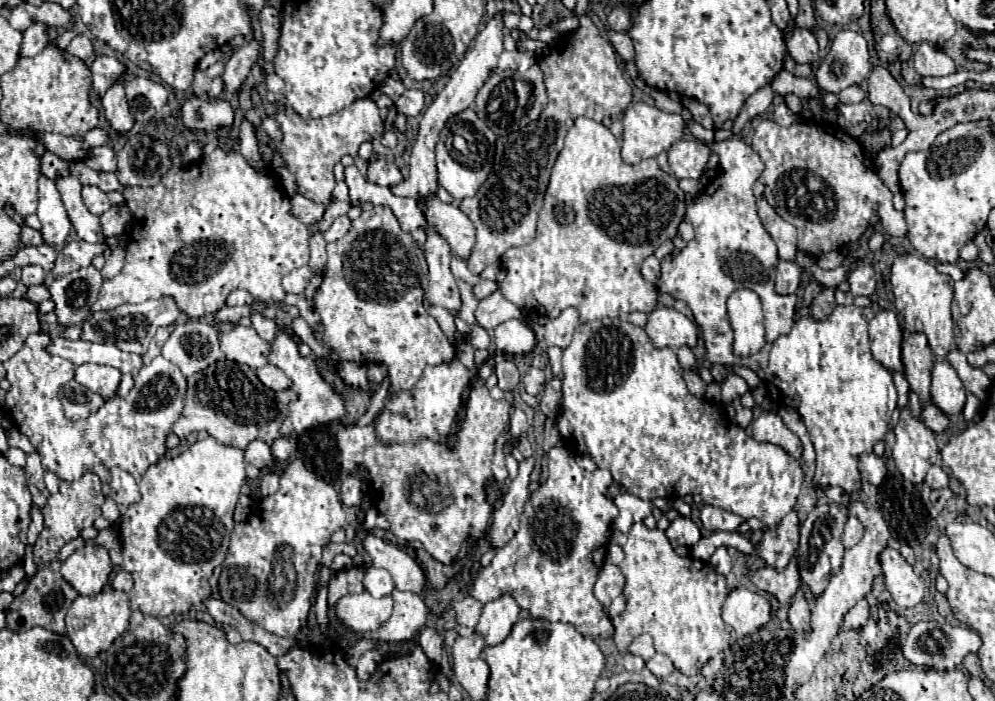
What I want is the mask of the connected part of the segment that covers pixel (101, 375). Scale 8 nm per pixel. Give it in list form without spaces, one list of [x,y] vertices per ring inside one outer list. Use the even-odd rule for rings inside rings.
[[[79,365],[75,369],[75,381],[87,389],[99,393],[103,399],[109,399],[117,393],[121,371],[105,365]]]

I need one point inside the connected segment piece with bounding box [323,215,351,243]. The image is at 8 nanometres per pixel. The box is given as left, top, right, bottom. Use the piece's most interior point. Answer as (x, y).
(341, 225)

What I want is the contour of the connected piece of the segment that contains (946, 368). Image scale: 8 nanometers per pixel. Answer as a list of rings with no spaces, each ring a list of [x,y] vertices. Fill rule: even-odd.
[[[935,361],[931,371],[933,403],[947,415],[961,415],[965,405],[965,387],[947,361]]]

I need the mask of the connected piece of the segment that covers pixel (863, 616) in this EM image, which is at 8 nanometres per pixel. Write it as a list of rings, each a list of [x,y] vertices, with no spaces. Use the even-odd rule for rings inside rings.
[[[861,599],[853,609],[849,609],[845,613],[845,619],[843,619],[843,631],[851,631],[851,629],[859,629],[865,625],[869,617],[869,605],[865,599]]]

